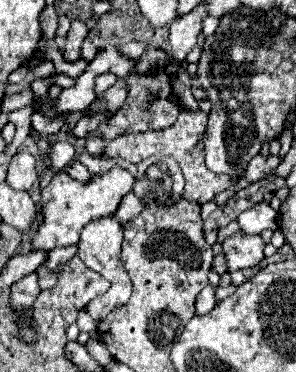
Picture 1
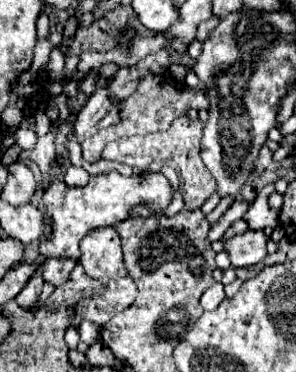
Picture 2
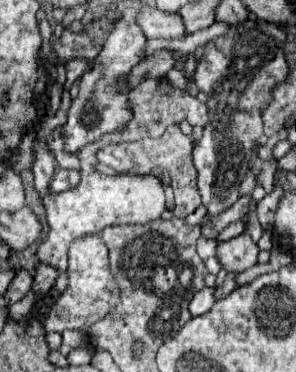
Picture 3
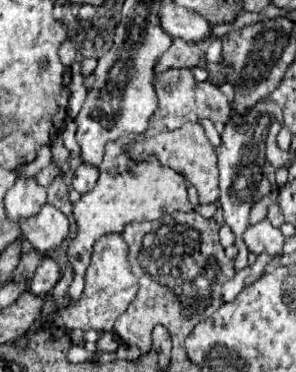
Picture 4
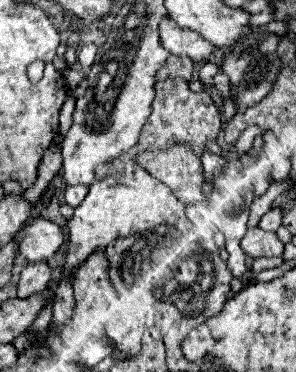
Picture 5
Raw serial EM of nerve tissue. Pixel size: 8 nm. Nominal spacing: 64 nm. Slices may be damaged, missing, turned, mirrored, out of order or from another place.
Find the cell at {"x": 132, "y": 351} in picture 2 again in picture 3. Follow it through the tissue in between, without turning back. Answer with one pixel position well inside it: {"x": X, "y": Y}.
{"x": 156, "y": 265}

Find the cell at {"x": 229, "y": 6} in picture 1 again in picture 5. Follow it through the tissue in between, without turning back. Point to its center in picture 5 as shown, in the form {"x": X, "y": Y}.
{"x": 261, "y": 12}

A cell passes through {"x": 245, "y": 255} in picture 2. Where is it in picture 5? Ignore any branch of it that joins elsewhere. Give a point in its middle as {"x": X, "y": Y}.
{"x": 257, "y": 243}

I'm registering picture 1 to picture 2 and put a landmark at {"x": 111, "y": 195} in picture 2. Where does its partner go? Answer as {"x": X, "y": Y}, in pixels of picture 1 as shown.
{"x": 113, "y": 190}

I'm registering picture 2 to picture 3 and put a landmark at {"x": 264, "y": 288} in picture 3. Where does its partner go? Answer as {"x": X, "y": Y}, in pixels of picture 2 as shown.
{"x": 277, "y": 279}

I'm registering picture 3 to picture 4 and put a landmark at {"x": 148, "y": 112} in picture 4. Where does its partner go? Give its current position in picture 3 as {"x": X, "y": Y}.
{"x": 130, "y": 118}

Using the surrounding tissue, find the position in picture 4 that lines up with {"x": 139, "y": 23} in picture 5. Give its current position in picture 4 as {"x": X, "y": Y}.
{"x": 147, "y": 10}

